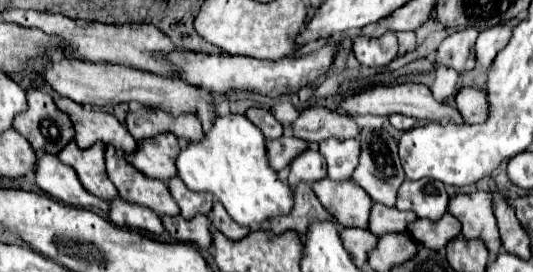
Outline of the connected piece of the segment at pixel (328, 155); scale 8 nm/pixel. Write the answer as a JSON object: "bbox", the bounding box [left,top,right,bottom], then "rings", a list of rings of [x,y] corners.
{"bbox":[320,139,360,181],"rings":[[[326,139],[320,143],[320,153],[328,163],[328,177],[332,181],[348,181],[358,167],[360,141],[348,139],[344,143],[338,143],[336,139]]]}

